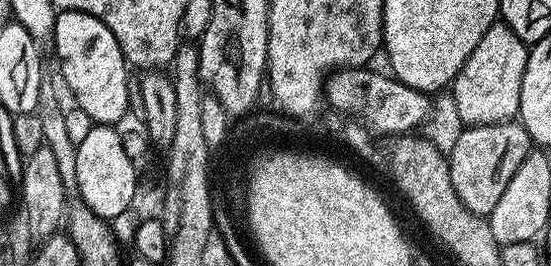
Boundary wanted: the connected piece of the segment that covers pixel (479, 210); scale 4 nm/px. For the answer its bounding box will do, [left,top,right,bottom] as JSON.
[448,121,532,217]

